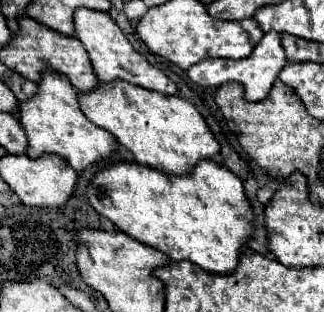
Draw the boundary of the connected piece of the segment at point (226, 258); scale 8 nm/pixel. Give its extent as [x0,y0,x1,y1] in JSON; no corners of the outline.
[85,160,253,274]

